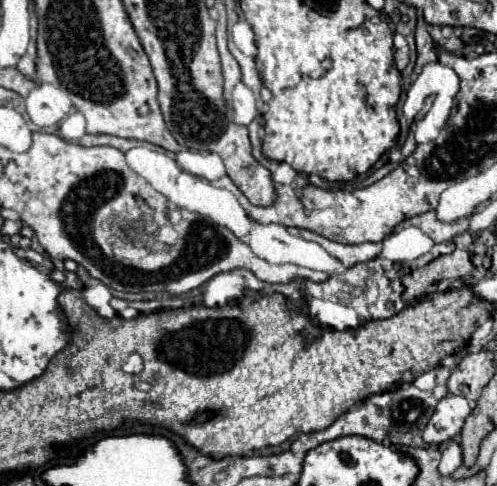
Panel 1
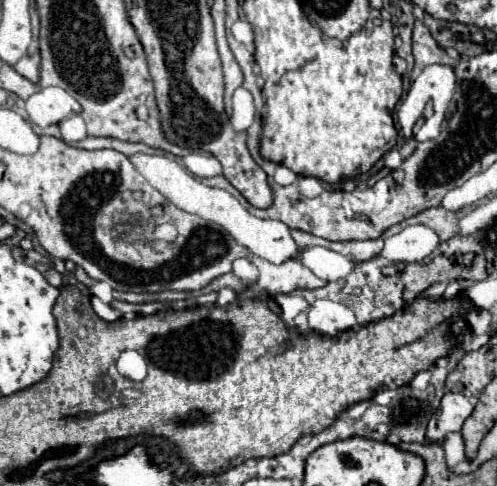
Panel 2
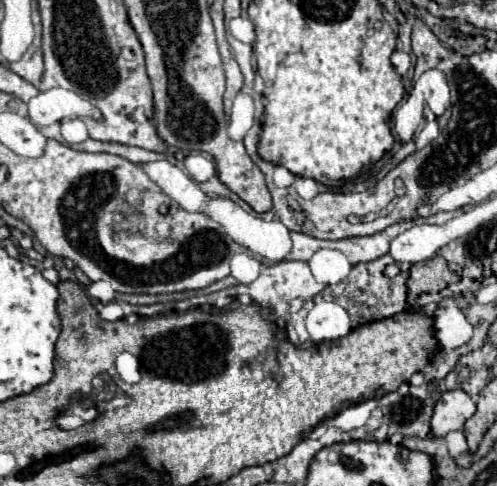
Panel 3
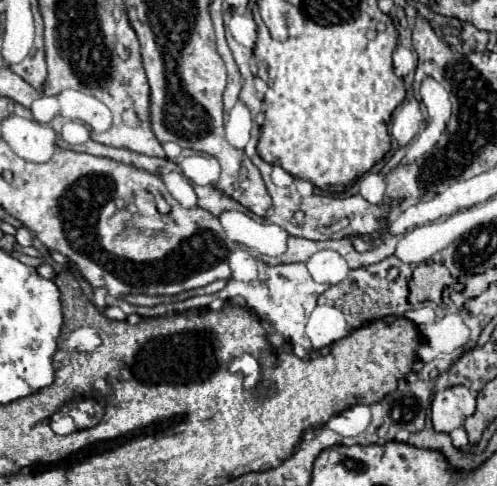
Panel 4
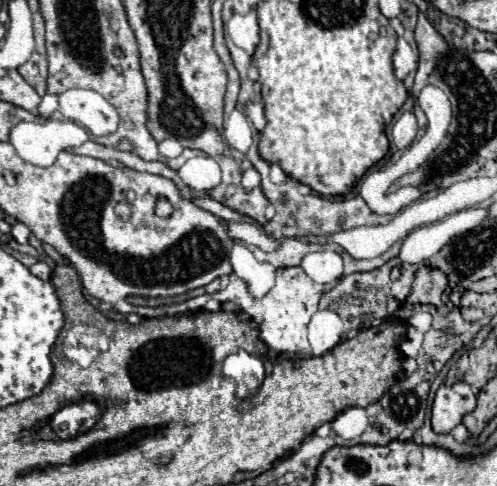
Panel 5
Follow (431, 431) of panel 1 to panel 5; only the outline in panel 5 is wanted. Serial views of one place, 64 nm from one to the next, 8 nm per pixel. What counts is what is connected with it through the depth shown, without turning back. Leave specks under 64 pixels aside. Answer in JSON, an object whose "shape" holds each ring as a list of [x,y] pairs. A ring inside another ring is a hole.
{"shape":[[[464,382],[440,386],[432,404],[432,428],[438,434],[450,432],[466,414],[476,408],[476,394]]]}

